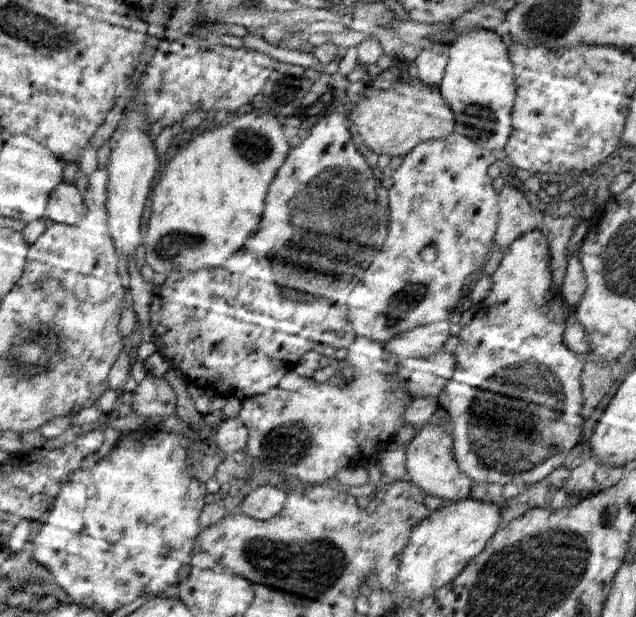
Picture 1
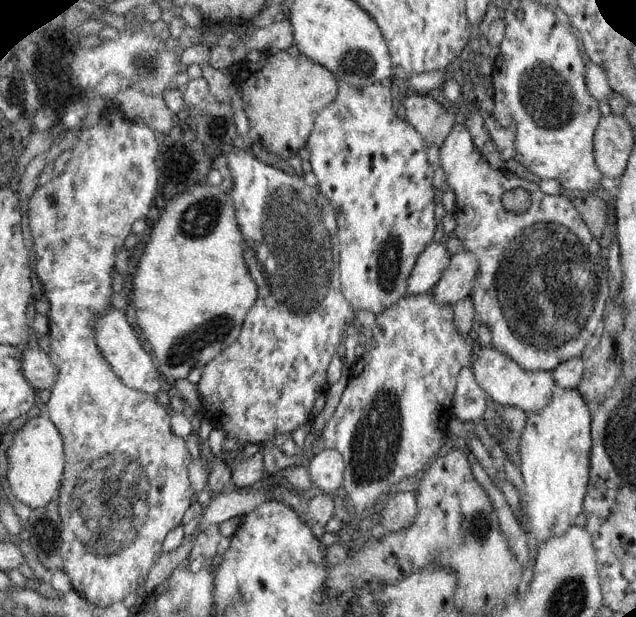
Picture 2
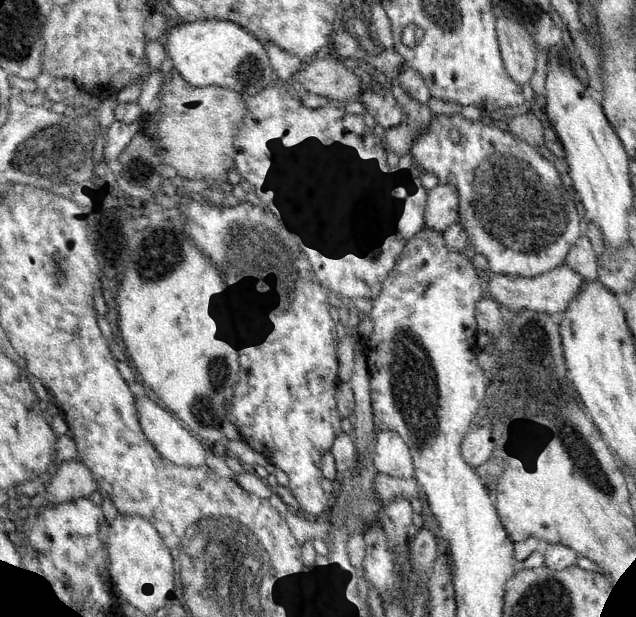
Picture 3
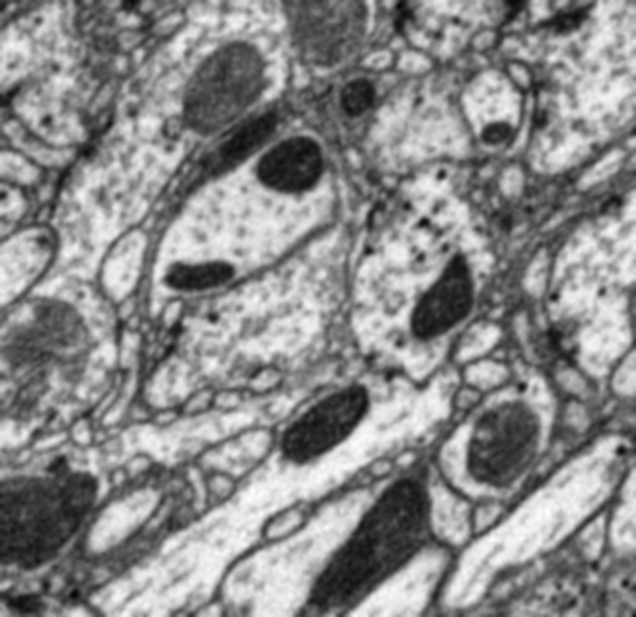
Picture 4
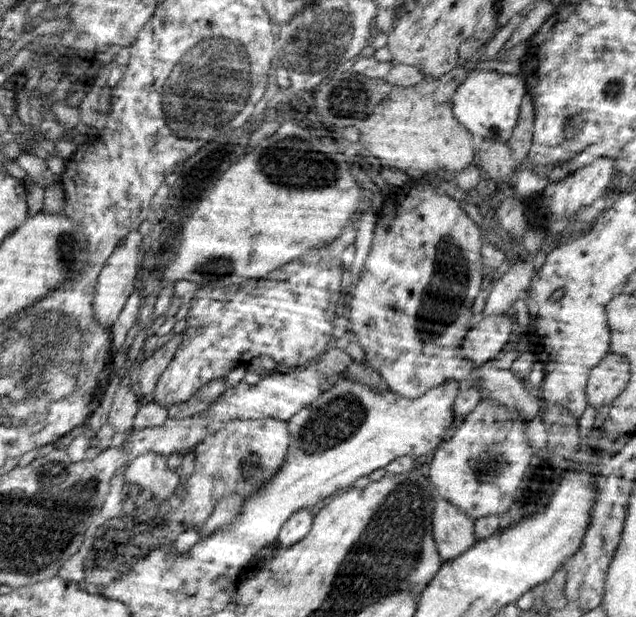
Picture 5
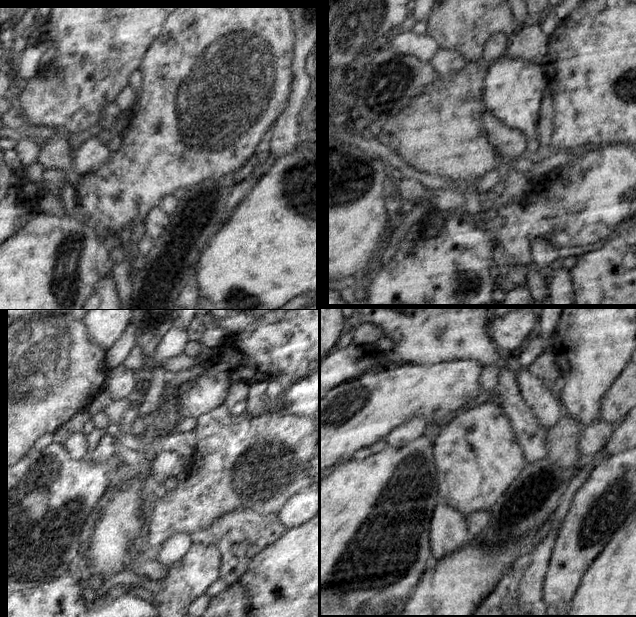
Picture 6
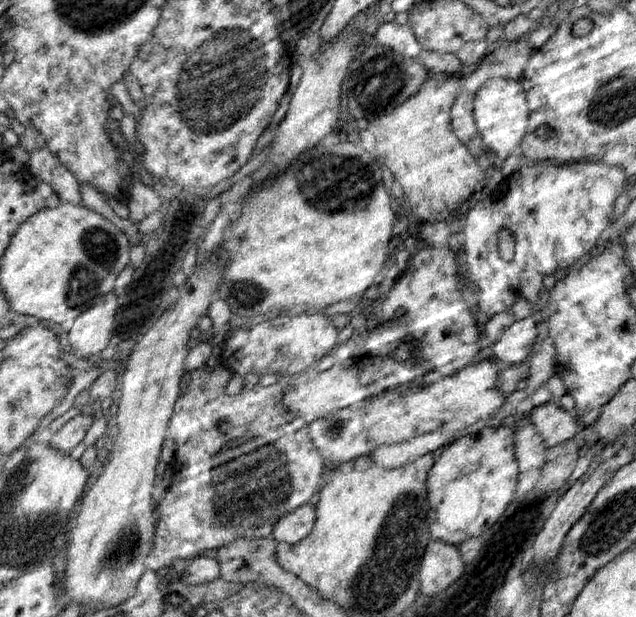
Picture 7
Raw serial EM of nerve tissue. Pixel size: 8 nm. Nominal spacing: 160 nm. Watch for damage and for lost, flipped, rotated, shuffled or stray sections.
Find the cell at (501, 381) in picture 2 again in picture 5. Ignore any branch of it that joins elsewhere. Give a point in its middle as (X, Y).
(455, 533)

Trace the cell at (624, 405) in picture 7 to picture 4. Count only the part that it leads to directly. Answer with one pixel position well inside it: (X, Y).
(635, 375)

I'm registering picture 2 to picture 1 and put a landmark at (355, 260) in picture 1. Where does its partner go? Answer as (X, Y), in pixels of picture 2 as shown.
(327, 251)

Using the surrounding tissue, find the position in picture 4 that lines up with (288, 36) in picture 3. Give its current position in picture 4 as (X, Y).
(535, 148)

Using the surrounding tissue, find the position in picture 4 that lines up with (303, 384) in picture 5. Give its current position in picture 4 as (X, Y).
(306, 388)

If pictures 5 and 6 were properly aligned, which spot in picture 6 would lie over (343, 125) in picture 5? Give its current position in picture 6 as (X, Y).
(369, 118)

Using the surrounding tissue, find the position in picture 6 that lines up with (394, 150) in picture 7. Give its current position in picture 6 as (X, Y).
(410, 150)

